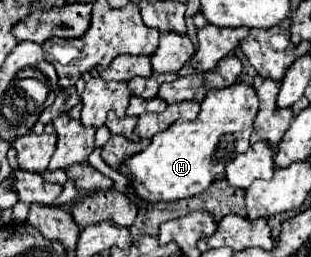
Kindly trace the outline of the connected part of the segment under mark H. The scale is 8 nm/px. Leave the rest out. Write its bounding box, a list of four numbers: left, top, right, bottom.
[120,83,258,203]

